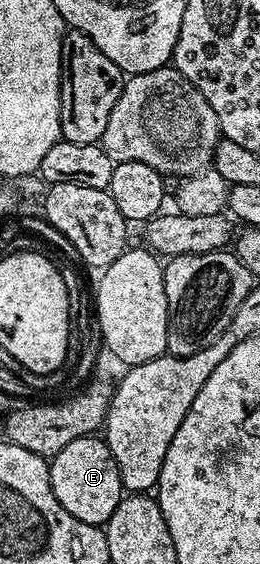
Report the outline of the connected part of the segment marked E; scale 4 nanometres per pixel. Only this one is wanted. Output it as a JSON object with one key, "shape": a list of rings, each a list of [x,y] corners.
{"shape":[[[96,435],[79,437],[66,443],[66,447],[62,447],[62,451],[51,458],[48,470],[58,503],[62,503],[62,507],[66,507],[74,519],[82,519],[82,523],[103,526],[110,515],[114,515],[125,492],[118,475],[118,463],[114,463],[114,455],[110,455],[107,441]]]}

